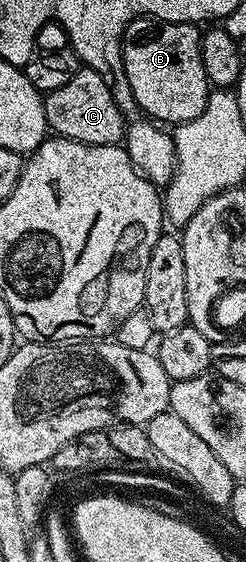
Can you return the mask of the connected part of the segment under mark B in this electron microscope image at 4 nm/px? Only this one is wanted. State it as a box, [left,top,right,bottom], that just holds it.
[122,17,212,125]

